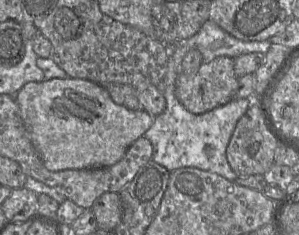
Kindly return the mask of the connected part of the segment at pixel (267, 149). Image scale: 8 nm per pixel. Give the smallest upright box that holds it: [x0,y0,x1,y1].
[226,99,281,177]

